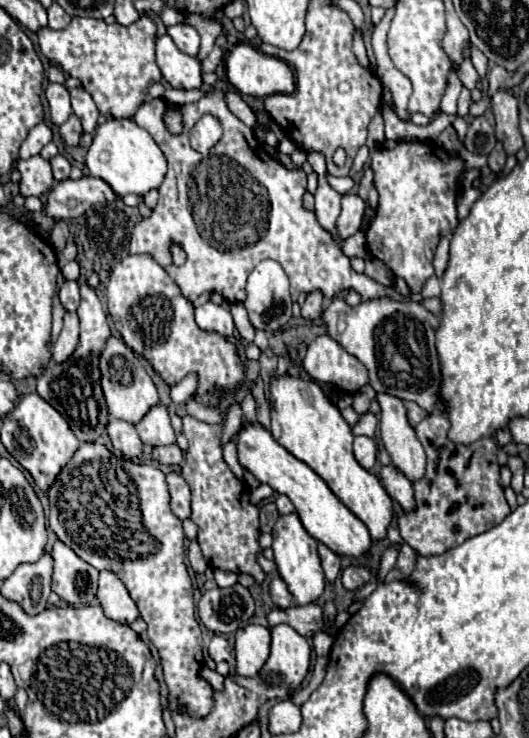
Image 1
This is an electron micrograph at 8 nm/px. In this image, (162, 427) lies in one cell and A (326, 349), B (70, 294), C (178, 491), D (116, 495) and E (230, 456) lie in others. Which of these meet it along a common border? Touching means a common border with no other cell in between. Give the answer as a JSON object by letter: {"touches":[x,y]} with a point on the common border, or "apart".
{"A":"apart","B":"apart","C":"apart","D":"apart","E":"apart"}

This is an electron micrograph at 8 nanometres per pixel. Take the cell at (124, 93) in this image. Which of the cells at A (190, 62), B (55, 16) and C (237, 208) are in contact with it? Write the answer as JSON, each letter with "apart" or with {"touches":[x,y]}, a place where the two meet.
{"A":{"touches":[155,59]},"B":{"touches":[60,29]},"C":{"touches":[138,107]}}

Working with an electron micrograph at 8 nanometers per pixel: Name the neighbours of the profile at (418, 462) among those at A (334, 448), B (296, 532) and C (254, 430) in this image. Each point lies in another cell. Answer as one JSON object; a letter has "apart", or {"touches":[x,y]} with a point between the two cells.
{"A":"apart","B":"apart","C":"apart"}

